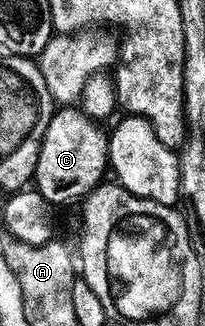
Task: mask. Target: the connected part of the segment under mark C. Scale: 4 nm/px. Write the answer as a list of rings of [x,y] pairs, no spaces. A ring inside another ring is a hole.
[[[62,106],[55,111],[48,122],[48,130],[44,130],[42,145],[39,147],[39,158],[32,184],[40,194],[53,206],[66,204],[69,200],[81,201],[90,195],[99,184],[103,183],[105,172],[108,172],[108,136],[98,129],[99,121],[84,113],[78,106]]]

